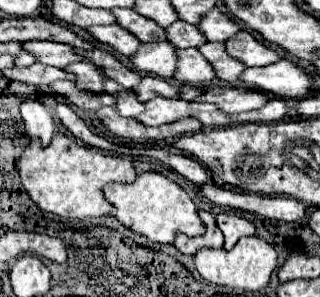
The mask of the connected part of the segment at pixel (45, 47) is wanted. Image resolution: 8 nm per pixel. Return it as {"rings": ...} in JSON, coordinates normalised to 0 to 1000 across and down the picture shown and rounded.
{"rings":[[[88,141],[88,148],[75,148],[75,162],[88,175],[100,175],[119,195],[119,209],[150,215],[150,222],[181,222],[181,229],[206,229],[225,209],[269,202],[263,189],[238,182],[219,148],[181,148],[181,141]]]}

